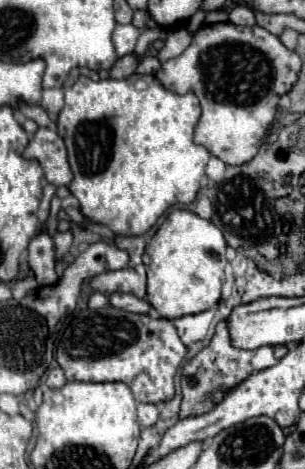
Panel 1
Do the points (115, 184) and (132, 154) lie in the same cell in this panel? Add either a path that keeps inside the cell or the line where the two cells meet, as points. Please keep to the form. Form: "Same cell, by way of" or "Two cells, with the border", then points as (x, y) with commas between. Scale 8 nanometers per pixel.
Same cell, by way of (124, 170)

